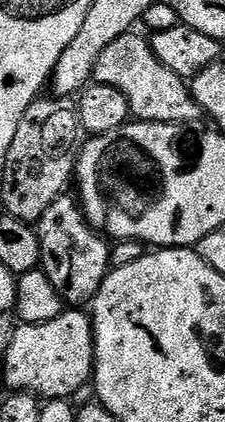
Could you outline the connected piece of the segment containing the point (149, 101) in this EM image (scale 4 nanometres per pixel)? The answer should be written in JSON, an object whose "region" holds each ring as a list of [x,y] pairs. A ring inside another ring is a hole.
{"region":[[[138,31],[112,39],[112,43],[100,51],[92,77],[97,84],[116,87],[116,91],[128,99],[131,118],[139,121],[163,121],[172,125],[187,123],[194,116],[199,116],[200,110],[194,102],[191,86],[176,75],[176,71],[164,67],[164,63],[156,59],[149,40],[145,36],[142,38]]]}

